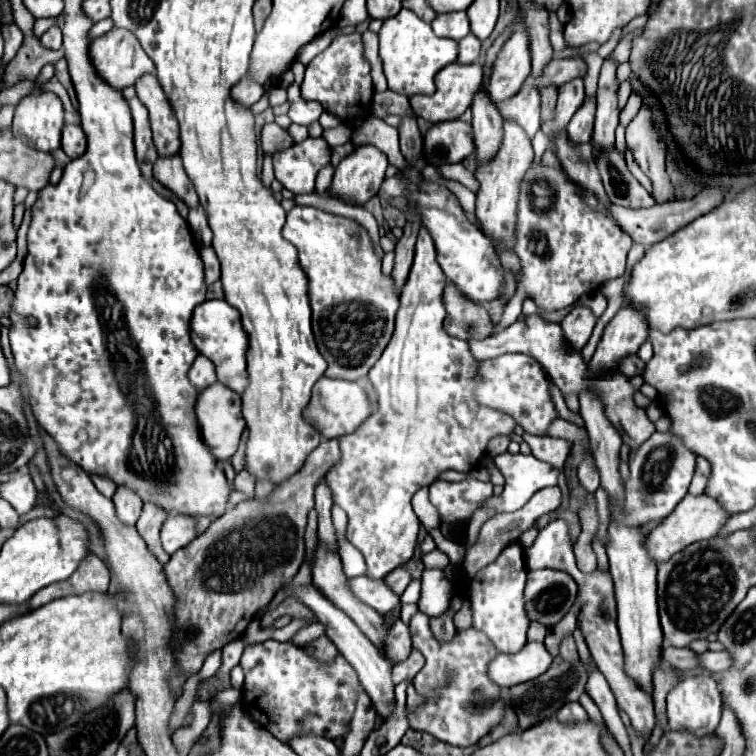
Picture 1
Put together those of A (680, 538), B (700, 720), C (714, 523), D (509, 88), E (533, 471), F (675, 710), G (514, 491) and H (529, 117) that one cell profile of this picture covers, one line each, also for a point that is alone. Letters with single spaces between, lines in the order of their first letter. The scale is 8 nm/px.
A C
B F
D
E G
H

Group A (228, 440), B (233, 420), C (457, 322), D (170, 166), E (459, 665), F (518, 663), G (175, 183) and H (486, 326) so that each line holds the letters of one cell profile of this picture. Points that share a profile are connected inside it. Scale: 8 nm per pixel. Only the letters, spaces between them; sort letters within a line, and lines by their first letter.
A B
C H
D G
E
F

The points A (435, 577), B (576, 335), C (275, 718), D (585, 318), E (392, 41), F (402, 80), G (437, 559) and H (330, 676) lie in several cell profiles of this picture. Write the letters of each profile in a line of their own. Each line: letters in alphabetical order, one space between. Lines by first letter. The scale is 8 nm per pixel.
A
B D
C H
E F
G

